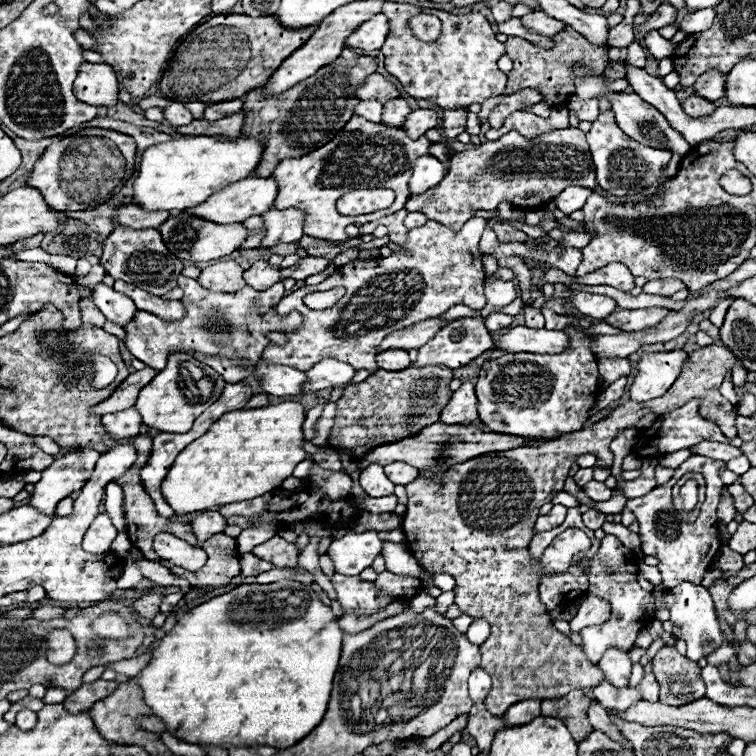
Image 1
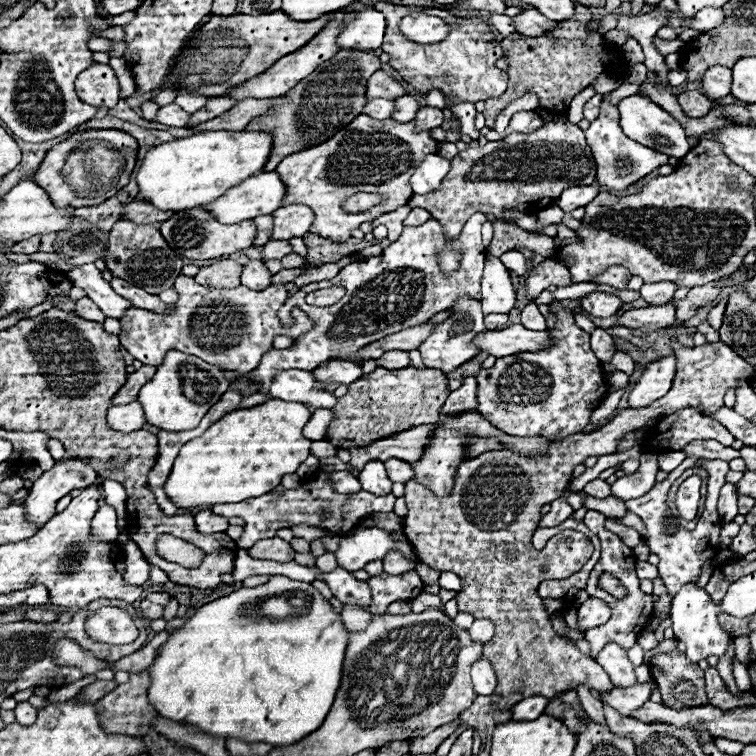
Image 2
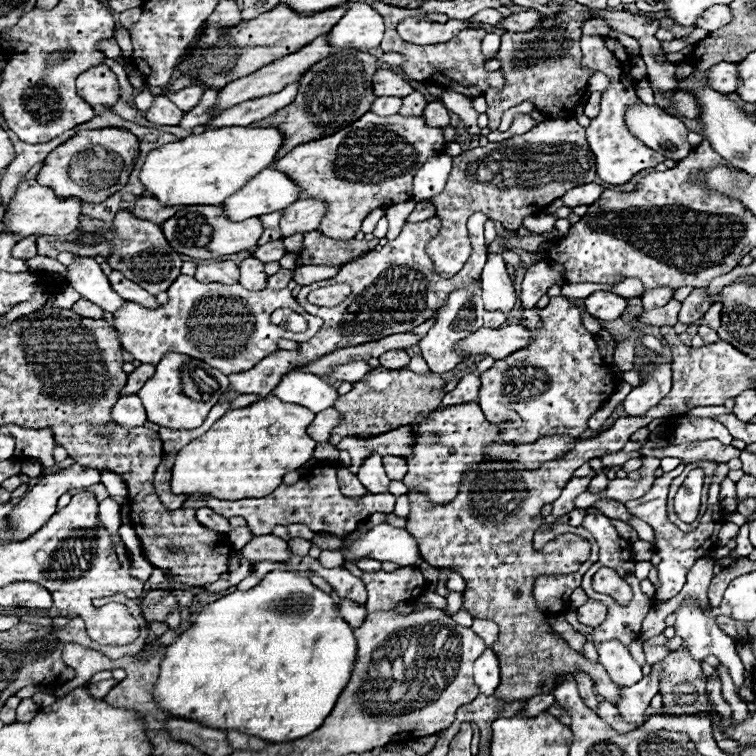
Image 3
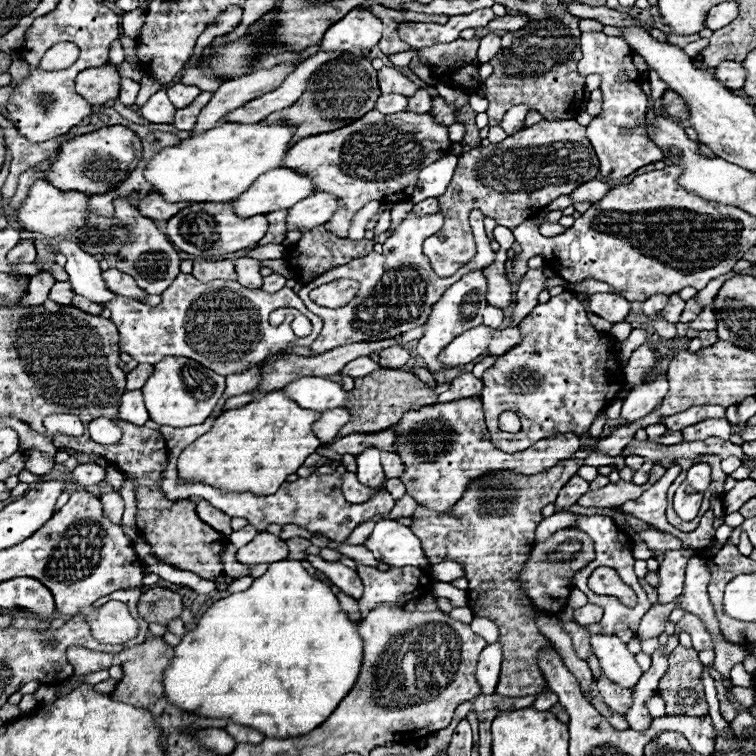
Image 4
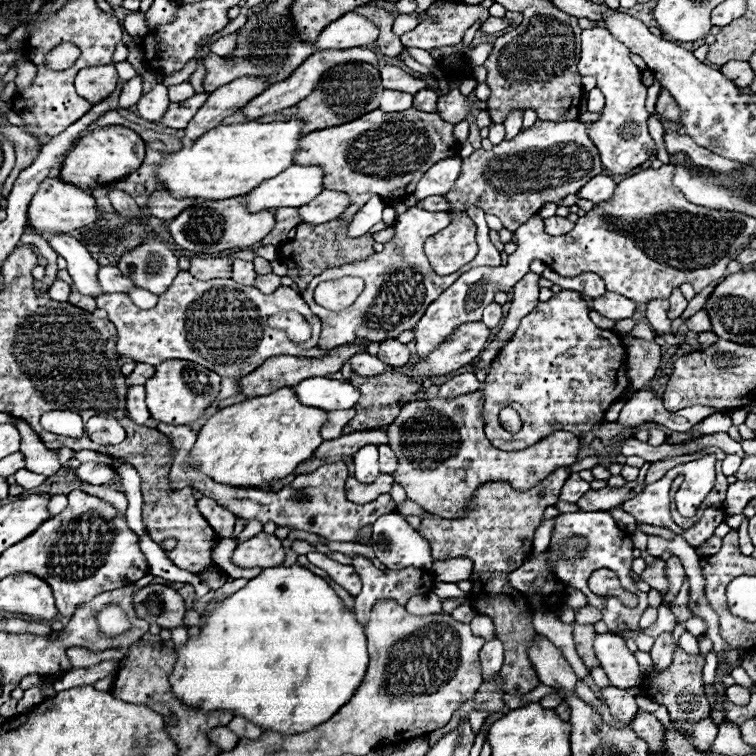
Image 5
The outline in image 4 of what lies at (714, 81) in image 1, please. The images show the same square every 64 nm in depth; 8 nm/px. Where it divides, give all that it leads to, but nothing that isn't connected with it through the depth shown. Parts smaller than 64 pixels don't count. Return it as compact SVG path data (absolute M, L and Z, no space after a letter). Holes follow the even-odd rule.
M722 62L714 68L714 76L718 78L718 82L722 82L728 90L740 90L744 86L744 76L746 70L742 68L742 62Z

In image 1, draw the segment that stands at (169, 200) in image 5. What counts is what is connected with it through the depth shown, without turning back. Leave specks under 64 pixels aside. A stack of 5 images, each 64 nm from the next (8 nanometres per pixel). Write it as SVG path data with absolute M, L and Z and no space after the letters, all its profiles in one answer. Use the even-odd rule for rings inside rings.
M128 204L116 210L112 222L132 230L144 230L144 228L158 228L168 218L170 218L170 212L146 212L146 210L140 210L140 206L136 204Z

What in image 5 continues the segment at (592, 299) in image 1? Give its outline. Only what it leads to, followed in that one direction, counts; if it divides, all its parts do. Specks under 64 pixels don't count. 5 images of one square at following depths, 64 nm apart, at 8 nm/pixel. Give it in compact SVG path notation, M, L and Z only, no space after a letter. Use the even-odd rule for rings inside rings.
M602 294L598 298L592 300L592 310L600 312L604 318L610 318L610 320L624 320L624 318L630 318L632 312L634 312L634 302L628 302L628 298L624 296L618 296L618 294Z

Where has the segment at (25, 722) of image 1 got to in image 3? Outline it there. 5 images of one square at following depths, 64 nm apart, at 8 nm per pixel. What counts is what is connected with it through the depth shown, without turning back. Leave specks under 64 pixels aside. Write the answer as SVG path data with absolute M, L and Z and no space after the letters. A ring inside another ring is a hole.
M28 698L28 700L22 700L16 708L16 720L18 722L30 722L38 712L38 706Z

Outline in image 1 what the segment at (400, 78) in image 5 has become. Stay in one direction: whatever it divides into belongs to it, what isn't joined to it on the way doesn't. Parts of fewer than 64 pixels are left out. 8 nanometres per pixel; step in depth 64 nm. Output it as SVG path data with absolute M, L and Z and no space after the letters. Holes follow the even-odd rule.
M372 74L368 76L360 88L354 92L354 98L358 100L380 100L380 102L388 102L392 98L398 98L400 92L396 90L396 86L392 82L388 82L382 74Z

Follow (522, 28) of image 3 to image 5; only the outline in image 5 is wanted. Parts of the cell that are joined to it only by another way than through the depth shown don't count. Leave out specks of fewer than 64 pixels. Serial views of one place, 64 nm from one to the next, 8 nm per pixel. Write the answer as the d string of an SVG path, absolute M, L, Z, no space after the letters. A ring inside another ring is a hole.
M490 16L490 18L480 26L480 30L486 32L486 34L494 34L494 32L500 32L500 30L504 30L504 28L508 28L508 26L512 26L512 20Z

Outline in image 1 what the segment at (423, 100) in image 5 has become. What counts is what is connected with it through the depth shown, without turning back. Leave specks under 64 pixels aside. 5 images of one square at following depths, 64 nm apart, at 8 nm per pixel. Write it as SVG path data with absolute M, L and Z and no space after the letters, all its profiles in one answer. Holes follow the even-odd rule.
M404 98L388 100L388 102L384 104L382 124L386 124L386 126L400 126L410 112L412 112L412 108L408 106L408 102L406 102Z

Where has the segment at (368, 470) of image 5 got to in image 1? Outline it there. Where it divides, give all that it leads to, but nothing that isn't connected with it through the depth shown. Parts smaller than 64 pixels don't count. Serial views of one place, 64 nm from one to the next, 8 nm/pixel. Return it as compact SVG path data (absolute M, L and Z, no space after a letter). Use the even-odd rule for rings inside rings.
M370 464L360 474L360 484L374 498L380 498L384 494L394 494L394 484L388 482L388 478L384 474L384 468L380 464Z

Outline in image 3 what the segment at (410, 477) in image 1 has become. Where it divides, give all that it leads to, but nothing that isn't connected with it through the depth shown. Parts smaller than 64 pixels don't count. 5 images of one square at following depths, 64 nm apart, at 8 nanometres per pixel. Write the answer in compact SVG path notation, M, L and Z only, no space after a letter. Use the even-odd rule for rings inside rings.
M384 456L384 468L390 480L402 480L408 474L408 464L404 458L396 458L396 456Z

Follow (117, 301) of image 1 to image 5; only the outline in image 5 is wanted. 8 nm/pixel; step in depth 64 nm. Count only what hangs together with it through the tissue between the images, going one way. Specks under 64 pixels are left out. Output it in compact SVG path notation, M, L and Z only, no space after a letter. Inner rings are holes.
M54 234L48 240L48 244L56 250L56 254L68 260L68 272L80 294L86 294L92 298L98 298L100 294L104 294L96 278L98 262L90 256L90 252L76 238L68 234Z

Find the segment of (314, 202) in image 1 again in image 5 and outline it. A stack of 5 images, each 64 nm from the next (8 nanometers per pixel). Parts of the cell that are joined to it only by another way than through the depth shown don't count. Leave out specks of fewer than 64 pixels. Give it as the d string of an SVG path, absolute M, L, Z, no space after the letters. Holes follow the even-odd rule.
M408 108L404 112L386 114L382 110L372 110L356 122L302 136L294 164L320 166L324 170L324 188L348 194L350 206L340 214L340 220L348 222L372 196L406 200L414 192L424 170L444 158L458 156L460 142L452 136L452 128L454 126L444 122L436 112Z

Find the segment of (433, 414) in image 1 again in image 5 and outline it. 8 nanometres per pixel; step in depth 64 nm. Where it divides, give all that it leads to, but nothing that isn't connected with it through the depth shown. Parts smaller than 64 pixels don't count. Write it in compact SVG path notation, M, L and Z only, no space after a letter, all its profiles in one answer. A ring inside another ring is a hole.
M390 368L381 374L375 376L352 376L352 384L356 386L356 390L360 392L360 398L356 402L356 416L344 426L342 434L350 434L350 432L356 432L356 430L378 430L378 428L384 428L384 426L390 426L396 416L400 414L400 408L408 402L414 402L414 400L424 400L418 398L416 394L424 392L424 386L414 382L410 376L402 376L400 372L396 372Z

